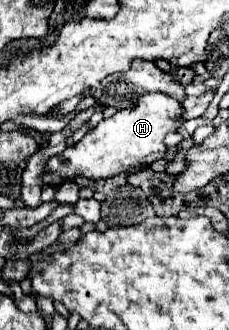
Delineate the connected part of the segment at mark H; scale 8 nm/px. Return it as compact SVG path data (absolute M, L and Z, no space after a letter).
M144 94L138 100L136 108L118 110L112 118L104 118L92 132L88 132L80 142L68 146L62 154L48 158L42 176L42 190L52 186L58 188L62 182L68 182L76 176L84 176L88 180L110 178L124 172L128 166L152 164L160 160L166 152L164 136L168 132L176 132L182 124L174 122L176 116L182 114L182 106L172 102L166 94Z

